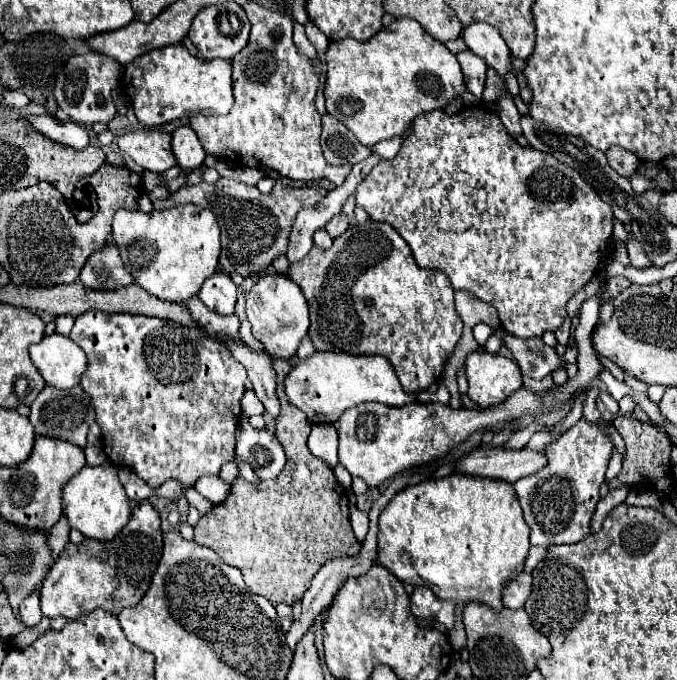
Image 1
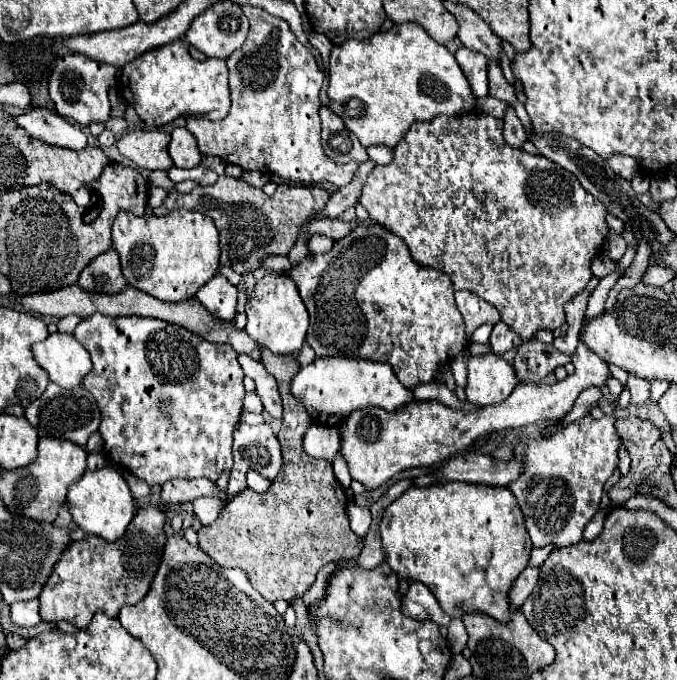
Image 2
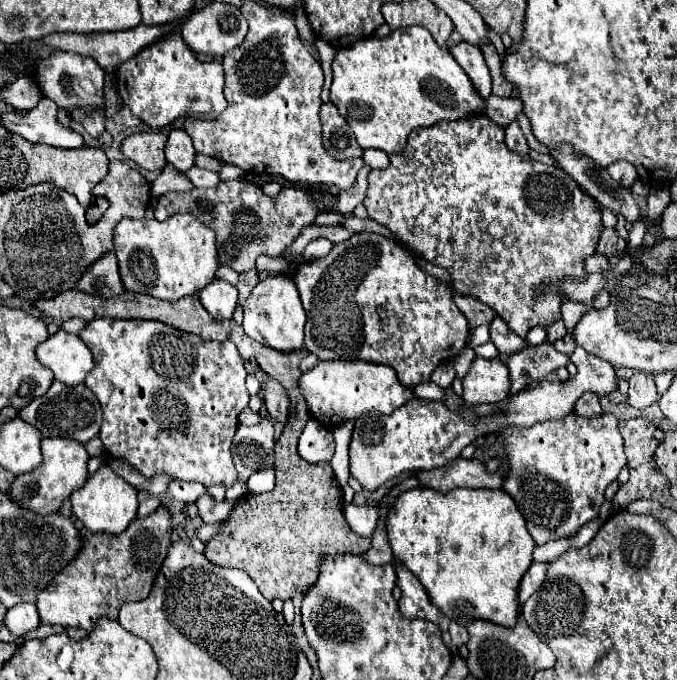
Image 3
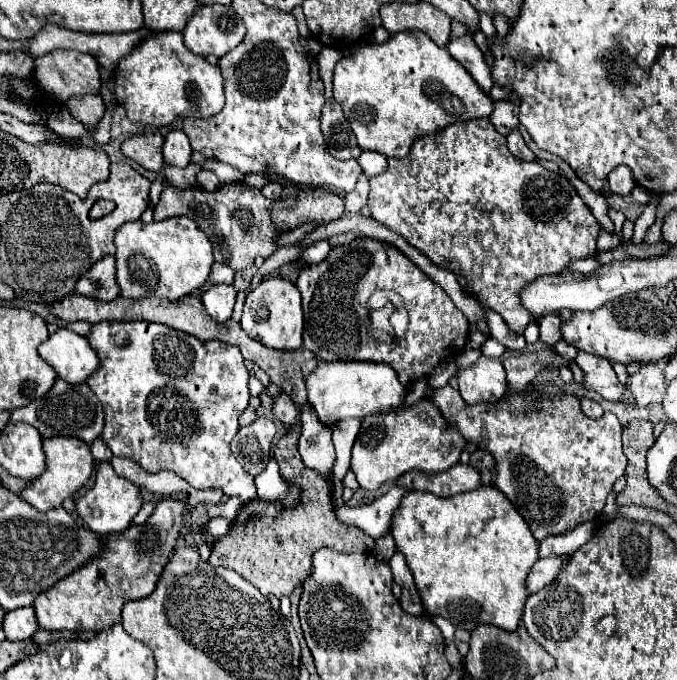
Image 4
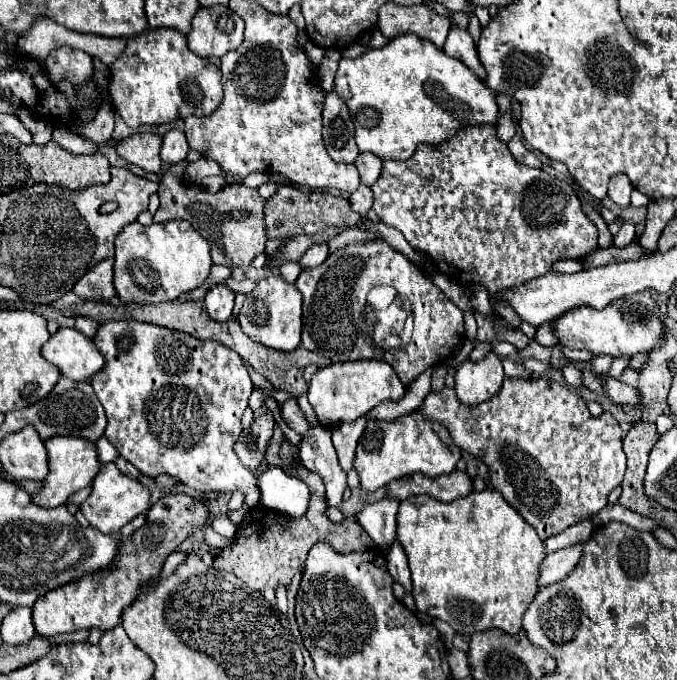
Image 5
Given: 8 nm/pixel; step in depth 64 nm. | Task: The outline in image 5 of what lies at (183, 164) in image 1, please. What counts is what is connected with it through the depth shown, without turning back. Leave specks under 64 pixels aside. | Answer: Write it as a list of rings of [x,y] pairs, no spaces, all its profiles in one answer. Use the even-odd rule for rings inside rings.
[[[170,130],[166,136],[164,136],[164,142],[162,142],[162,150],[160,150],[160,156],[164,162],[168,164],[178,164],[178,162],[184,162],[186,156],[188,156],[188,142],[186,142],[186,136],[182,130]]]

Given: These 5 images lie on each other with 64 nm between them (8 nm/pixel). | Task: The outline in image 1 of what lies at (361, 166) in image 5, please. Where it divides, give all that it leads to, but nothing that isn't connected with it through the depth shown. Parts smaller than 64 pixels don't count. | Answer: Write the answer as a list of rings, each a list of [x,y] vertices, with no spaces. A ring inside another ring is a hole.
[[[400,136],[400,138],[396,138],[396,140],[384,140],[384,142],[378,142],[372,150],[378,152],[384,160],[394,158],[394,156],[398,154],[398,148],[402,146],[402,140],[404,140],[404,138],[406,138],[406,136]]]

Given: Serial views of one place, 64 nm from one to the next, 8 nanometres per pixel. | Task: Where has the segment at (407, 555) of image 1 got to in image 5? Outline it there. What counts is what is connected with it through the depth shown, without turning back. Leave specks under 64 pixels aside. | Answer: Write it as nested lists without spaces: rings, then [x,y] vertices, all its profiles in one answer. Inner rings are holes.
[[[486,488],[446,504],[424,494],[410,496],[400,502],[396,514],[396,540],[408,556],[414,586],[412,594],[418,612],[440,618],[448,622],[458,634],[468,636],[486,628],[500,628],[508,634],[520,632],[522,616],[539,591],[539,566],[547,552],[534,528],[528,526],[510,504],[506,504],[500,492]]]

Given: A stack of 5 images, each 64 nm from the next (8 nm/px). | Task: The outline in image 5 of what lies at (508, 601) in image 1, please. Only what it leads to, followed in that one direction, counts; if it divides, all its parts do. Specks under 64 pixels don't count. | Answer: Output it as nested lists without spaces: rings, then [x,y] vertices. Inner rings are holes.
[[[582,544],[570,546],[566,550],[558,550],[552,554],[546,554],[546,558],[540,564],[540,574],[538,574],[538,586],[550,586],[562,578],[566,578],[574,566],[578,564],[582,556]]]

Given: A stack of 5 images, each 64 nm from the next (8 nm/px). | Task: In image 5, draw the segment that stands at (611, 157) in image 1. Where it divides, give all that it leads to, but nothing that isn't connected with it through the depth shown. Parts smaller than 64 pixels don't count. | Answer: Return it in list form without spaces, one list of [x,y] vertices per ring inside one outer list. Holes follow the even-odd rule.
[[[620,174],[620,176],[614,176],[610,180],[610,186],[608,186],[608,196],[612,198],[614,204],[618,206],[628,206],[630,204],[630,194],[632,194],[632,184],[630,184],[630,178],[626,174]]]

